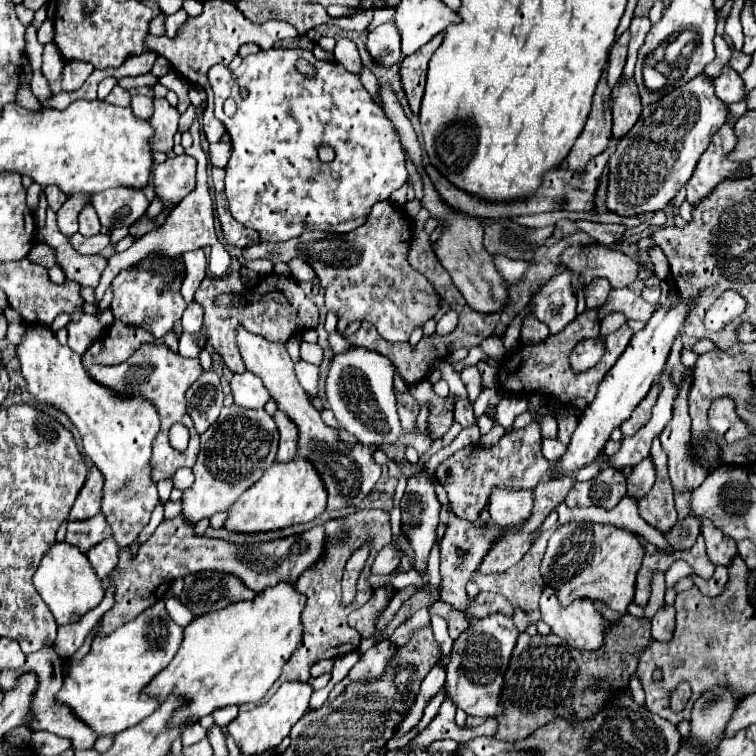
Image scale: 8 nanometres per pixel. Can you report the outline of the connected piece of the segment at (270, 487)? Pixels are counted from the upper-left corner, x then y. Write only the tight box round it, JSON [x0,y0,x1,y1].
[225,456,327,532]

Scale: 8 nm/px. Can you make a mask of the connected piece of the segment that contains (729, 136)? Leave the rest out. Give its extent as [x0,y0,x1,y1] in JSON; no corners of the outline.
[687,122,739,204]

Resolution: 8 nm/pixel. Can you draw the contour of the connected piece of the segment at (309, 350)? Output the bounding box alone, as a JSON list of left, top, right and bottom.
[301,340,323,366]

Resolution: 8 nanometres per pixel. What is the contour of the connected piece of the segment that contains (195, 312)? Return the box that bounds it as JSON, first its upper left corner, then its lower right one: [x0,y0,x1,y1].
[181,300,205,348]

